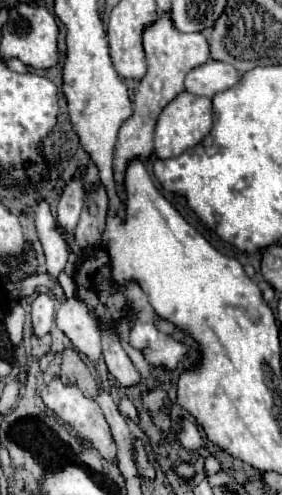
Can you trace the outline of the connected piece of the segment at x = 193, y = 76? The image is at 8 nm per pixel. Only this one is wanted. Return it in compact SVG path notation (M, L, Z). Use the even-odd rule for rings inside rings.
M209 59L207 63L191 69L185 77L185 91L191 95L201 95L201 97L213 97L215 93L229 89L239 81L241 73L235 71L231 65Z

